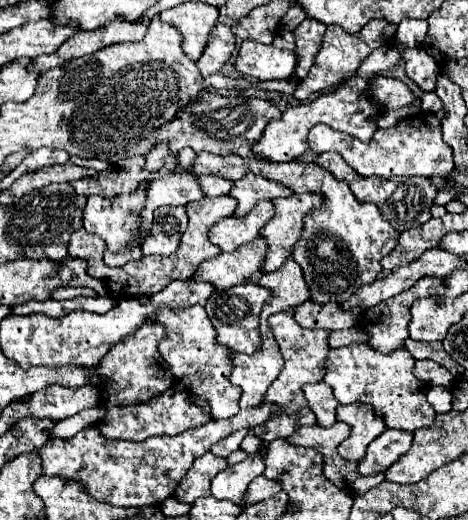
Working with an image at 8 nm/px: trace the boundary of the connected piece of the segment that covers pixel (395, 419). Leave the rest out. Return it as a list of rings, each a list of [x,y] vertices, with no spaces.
[[[351,344],[329,352],[325,382],[333,388],[333,396],[341,404],[371,404],[375,412],[385,418],[387,426],[415,432],[433,422],[435,410],[425,398],[429,384],[423,384],[423,380],[413,376],[413,364],[415,360],[407,348],[397,348],[395,352],[383,354],[369,344]]]

